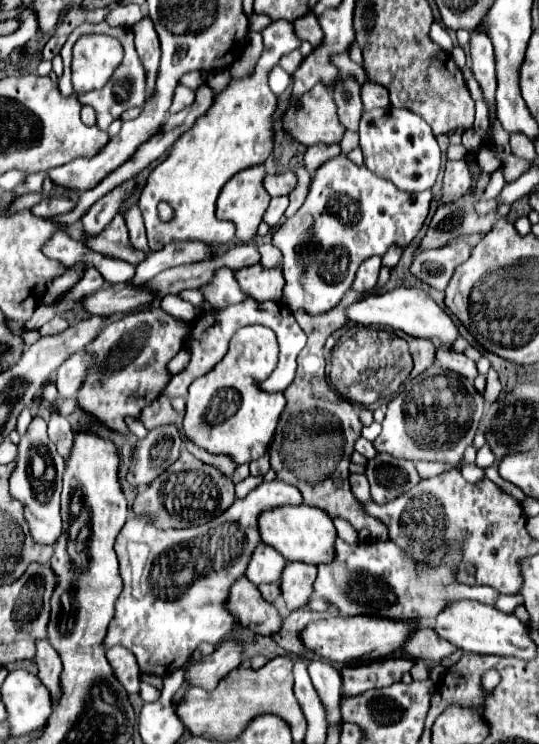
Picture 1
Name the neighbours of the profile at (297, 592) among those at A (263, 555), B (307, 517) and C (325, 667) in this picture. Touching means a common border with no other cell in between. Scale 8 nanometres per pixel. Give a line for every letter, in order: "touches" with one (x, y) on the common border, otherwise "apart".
A: touches (282, 571)
B: touches (303, 563)
C: apart

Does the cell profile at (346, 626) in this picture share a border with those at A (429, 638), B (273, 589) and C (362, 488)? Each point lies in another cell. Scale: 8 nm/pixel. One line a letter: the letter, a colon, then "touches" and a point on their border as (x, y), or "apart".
A: touches (408, 637)
B: apart
C: apart

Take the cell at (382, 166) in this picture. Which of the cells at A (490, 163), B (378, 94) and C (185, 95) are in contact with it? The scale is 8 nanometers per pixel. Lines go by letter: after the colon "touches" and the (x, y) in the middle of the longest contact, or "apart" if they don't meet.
A: apart
B: touches (376, 108)
C: apart

